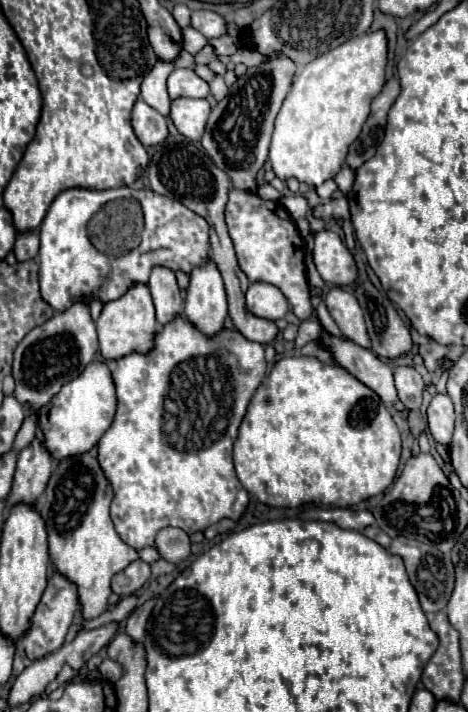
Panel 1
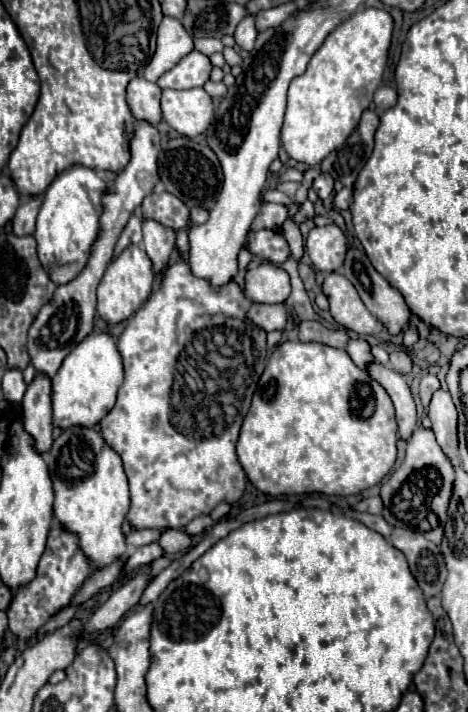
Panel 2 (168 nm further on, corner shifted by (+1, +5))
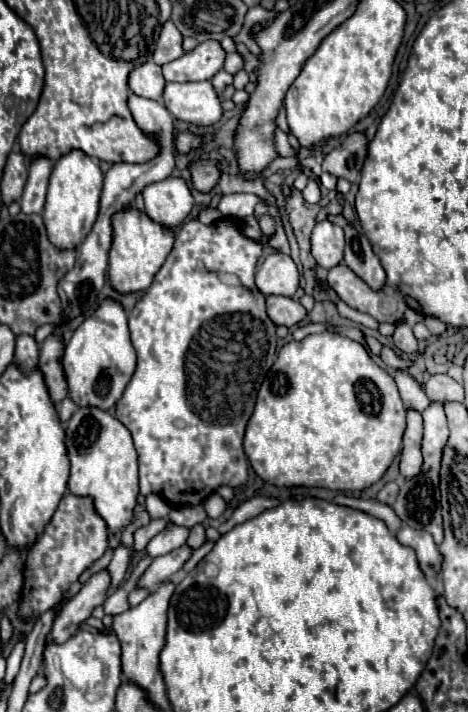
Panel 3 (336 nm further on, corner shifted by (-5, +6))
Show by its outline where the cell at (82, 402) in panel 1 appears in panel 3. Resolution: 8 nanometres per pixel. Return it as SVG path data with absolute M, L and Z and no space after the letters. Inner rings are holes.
M104 300L66 342L64 376L68 382L68 398L80 408L110 410L120 400L126 384L134 374L134 368L136 352L130 342L126 312L118 302Z

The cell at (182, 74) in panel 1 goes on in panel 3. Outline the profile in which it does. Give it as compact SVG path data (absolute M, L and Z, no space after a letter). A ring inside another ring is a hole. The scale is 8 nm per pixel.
M206 40L198 44L192 52L182 58L164 64L162 72L166 82L200 82L210 80L224 64L226 52L216 40Z

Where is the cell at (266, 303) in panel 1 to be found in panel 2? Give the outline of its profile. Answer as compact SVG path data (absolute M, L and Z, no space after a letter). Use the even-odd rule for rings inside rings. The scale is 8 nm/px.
M264 261L248 269L244 293L254 303L284 303L290 295L290 277L280 265Z

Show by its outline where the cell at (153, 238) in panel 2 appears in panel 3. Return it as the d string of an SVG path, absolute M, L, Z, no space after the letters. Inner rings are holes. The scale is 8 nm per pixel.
M166 178L158 184L150 184L144 188L142 198L148 218L166 230L178 228L194 206L190 186L182 178Z

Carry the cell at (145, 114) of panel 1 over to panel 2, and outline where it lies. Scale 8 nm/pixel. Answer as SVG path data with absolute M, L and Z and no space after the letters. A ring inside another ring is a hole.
M134 77L126 87L126 101L128 101L134 117L146 119L152 125L158 125L162 119L160 93L162 93L162 89L156 83L144 81L144 77Z

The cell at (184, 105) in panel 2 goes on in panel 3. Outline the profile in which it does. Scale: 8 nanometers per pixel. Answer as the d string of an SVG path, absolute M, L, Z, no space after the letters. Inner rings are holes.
M166 82L164 104L168 112L190 126L212 126L222 118L222 104L214 86L206 82Z

